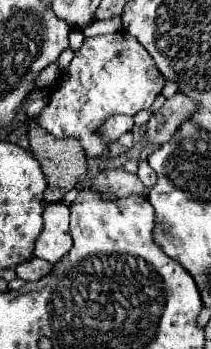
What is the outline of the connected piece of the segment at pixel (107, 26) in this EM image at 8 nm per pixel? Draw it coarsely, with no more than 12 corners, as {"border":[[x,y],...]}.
{"border":[[121,18],[95,20],[83,34],[99,36],[123,28]]}

